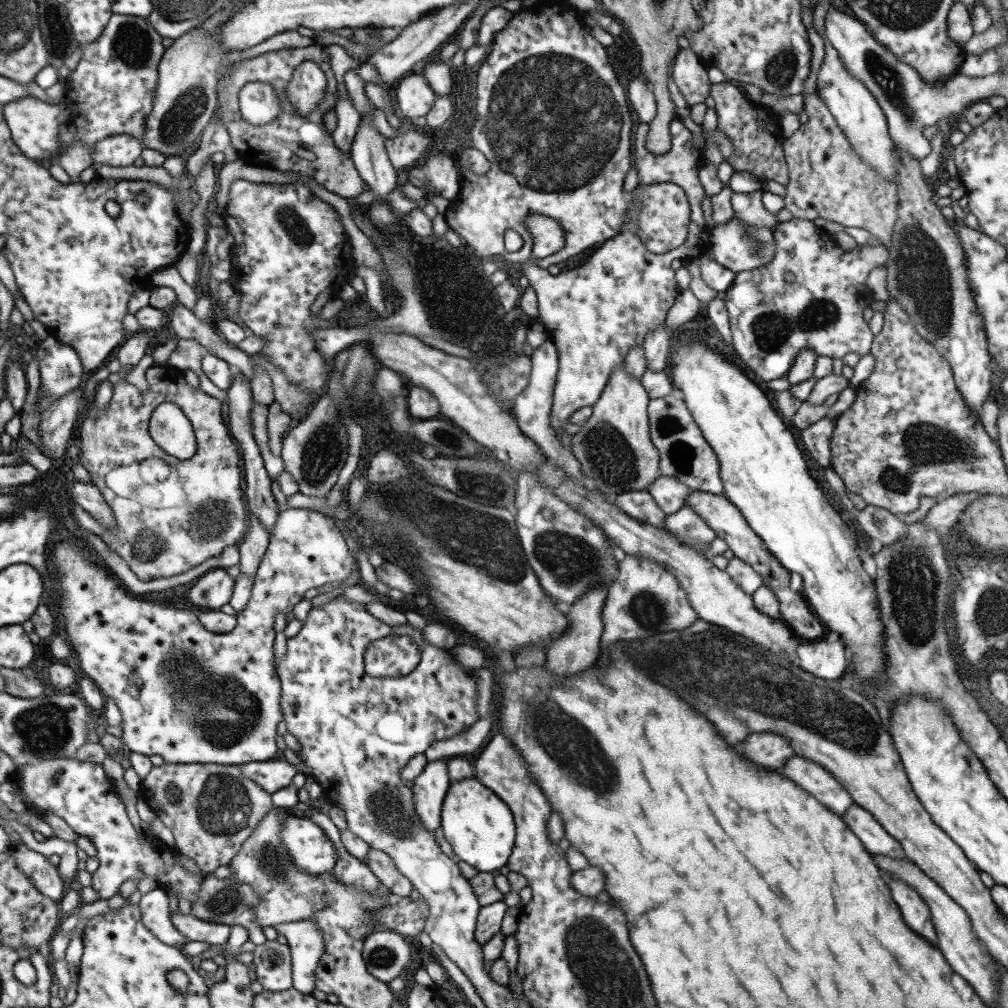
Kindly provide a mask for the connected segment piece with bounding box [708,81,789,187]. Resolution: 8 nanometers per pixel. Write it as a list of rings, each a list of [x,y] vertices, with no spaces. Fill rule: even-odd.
[[[726,81],[710,86],[708,96],[713,99],[713,109],[717,114],[716,129],[723,133],[723,136],[733,146],[732,154],[725,162],[731,166],[733,171],[749,172],[759,179],[773,180],[785,187],[789,177],[787,177],[787,165],[784,162],[782,150],[784,137],[780,132],[775,134],[773,128],[769,126],[769,122],[767,124],[761,122],[763,115],[765,118],[771,118],[772,111],[751,103],[743,94],[743,91],[731,86]]]

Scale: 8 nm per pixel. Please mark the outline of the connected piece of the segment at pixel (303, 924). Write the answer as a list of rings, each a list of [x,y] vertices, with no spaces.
[[[297,920],[297,922],[289,922],[277,924],[274,927],[280,940],[285,942],[290,950],[291,956],[291,987],[295,988],[301,994],[309,995],[315,988],[315,967],[323,955],[323,934],[319,932],[317,924],[313,920]]]

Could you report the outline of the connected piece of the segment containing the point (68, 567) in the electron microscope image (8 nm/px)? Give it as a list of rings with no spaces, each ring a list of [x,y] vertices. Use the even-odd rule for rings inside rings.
[[[291,508],[278,513],[271,535],[268,536],[268,545],[263,553],[261,561],[257,566],[253,577],[253,585],[250,591],[250,598],[247,599],[243,608],[239,608],[236,616],[236,626],[225,634],[213,634],[207,632],[198,622],[197,610],[177,610],[177,608],[165,608],[159,604],[151,604],[151,602],[141,602],[135,600],[126,594],[121,586],[117,586],[117,582],[108,574],[107,570],[101,570],[94,566],[92,562],[87,560],[87,556],[77,550],[69,540],[61,540],[53,546],[51,552],[51,560],[55,565],[57,572],[54,589],[58,595],[58,608],[61,613],[64,630],[67,634],[69,642],[73,646],[73,650],[79,660],[79,666],[82,673],[93,680],[99,687],[105,698],[113,698],[115,705],[121,716],[121,726],[118,735],[121,742],[128,746],[130,752],[139,753],[145,756],[157,754],[161,756],[165,763],[169,764],[221,764],[221,765],[242,765],[247,762],[263,762],[263,760],[272,760],[277,754],[277,746],[275,745],[275,736],[277,736],[277,722],[282,720],[280,709],[280,680],[277,678],[273,666],[273,642],[275,632],[273,630],[273,616],[276,612],[286,614],[293,605],[303,599],[303,593],[311,588],[318,588],[325,583],[341,582],[351,574],[354,567],[355,558],[354,550],[345,544],[341,531],[335,526],[332,517],[323,515],[317,511]]]

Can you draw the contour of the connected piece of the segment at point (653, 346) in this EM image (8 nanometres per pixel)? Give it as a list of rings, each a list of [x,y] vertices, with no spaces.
[[[661,324],[653,332],[647,332],[642,342],[643,355],[647,362],[646,368],[649,368],[651,372],[659,372],[668,368],[667,362],[672,342],[665,328],[665,324]]]

